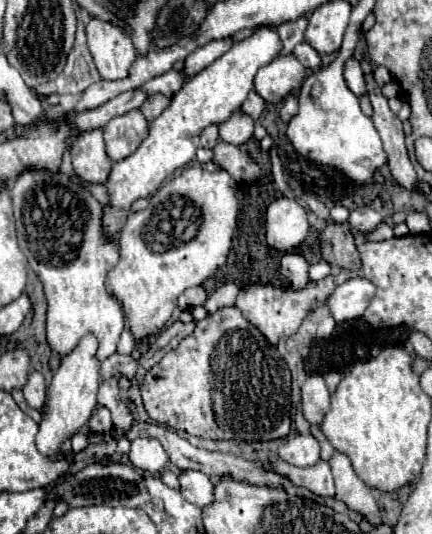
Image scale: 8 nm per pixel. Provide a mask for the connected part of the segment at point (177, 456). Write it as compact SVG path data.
M133 422L133 426L123 434L127 440L135 440L139 436L151 436L151 438L157 438L169 460L179 468L179 470L199 470L199 472L205 472L209 474L211 478L223 478L223 476L231 476L233 480L237 482L247 482L251 486L271 486L271 488L289 488L293 486L287 478L281 478L279 474L273 474L273 472L265 472L257 462L249 462L249 460L243 460L243 458L237 458L237 456L231 456L231 454L221 454L221 452L207 452L207 450L201 450L201 448L193 448L185 438L181 438L179 434L171 432L169 428L163 428L163 426L155 426L155 424L147 424L147 422Z

